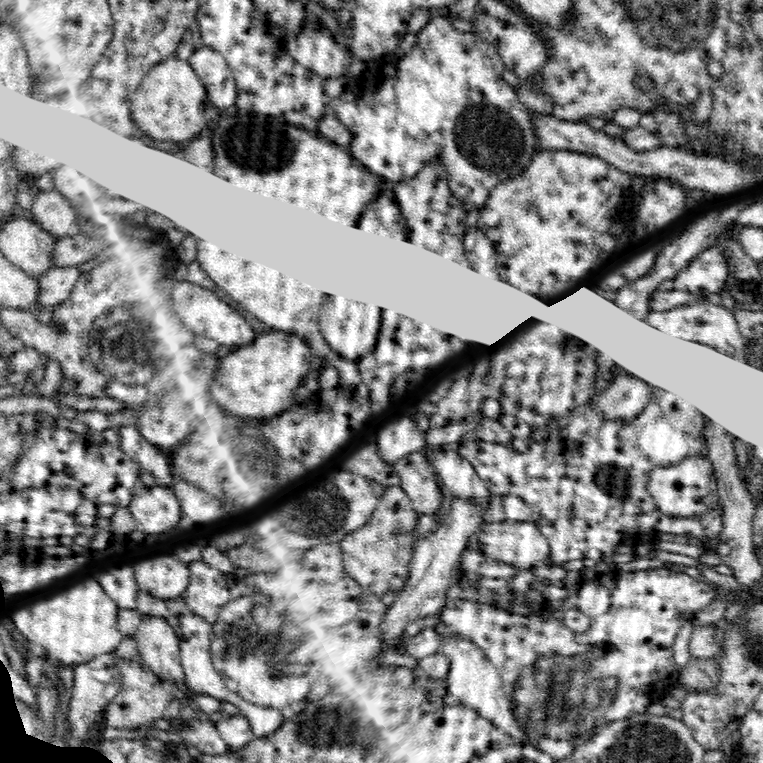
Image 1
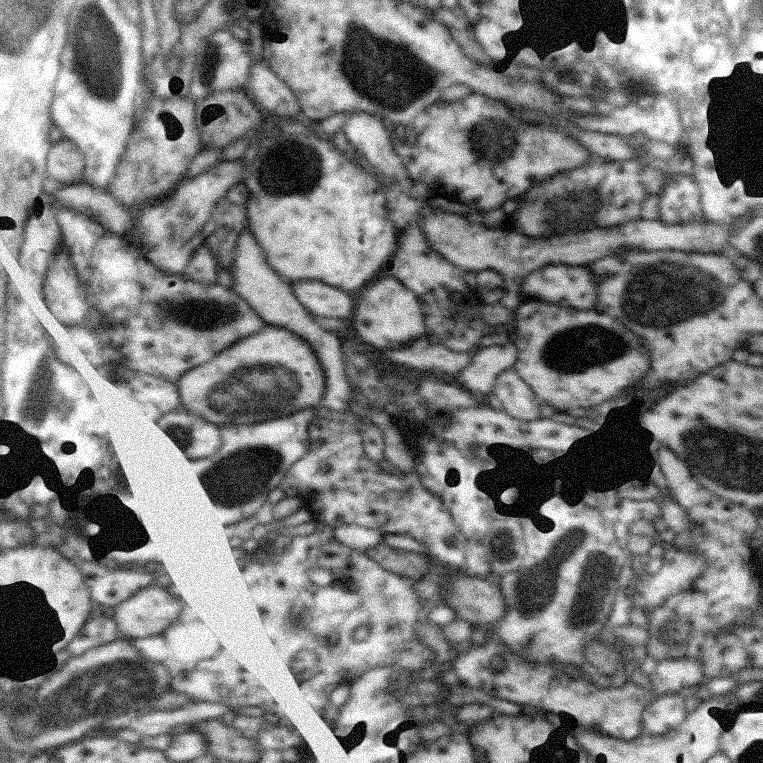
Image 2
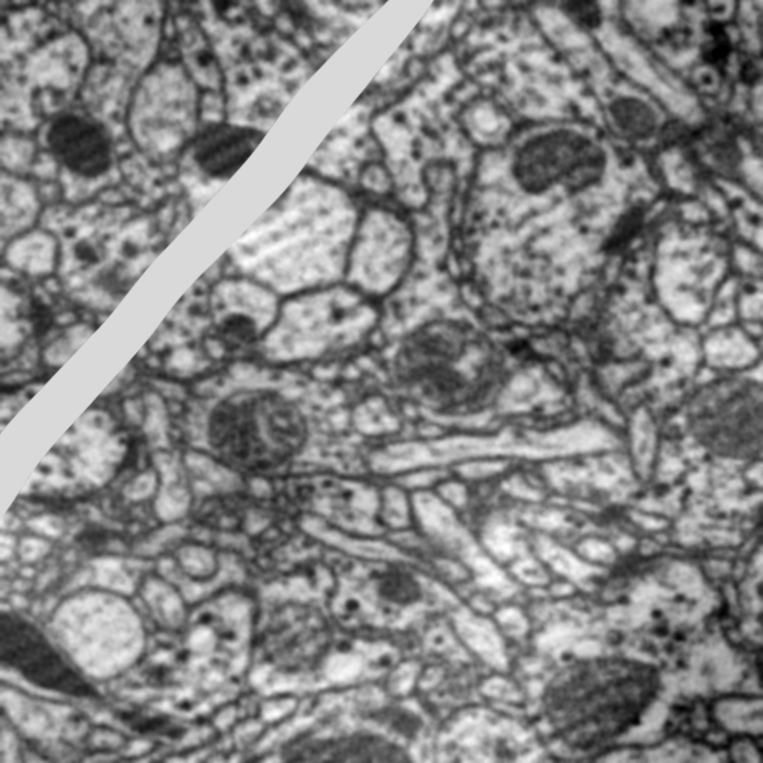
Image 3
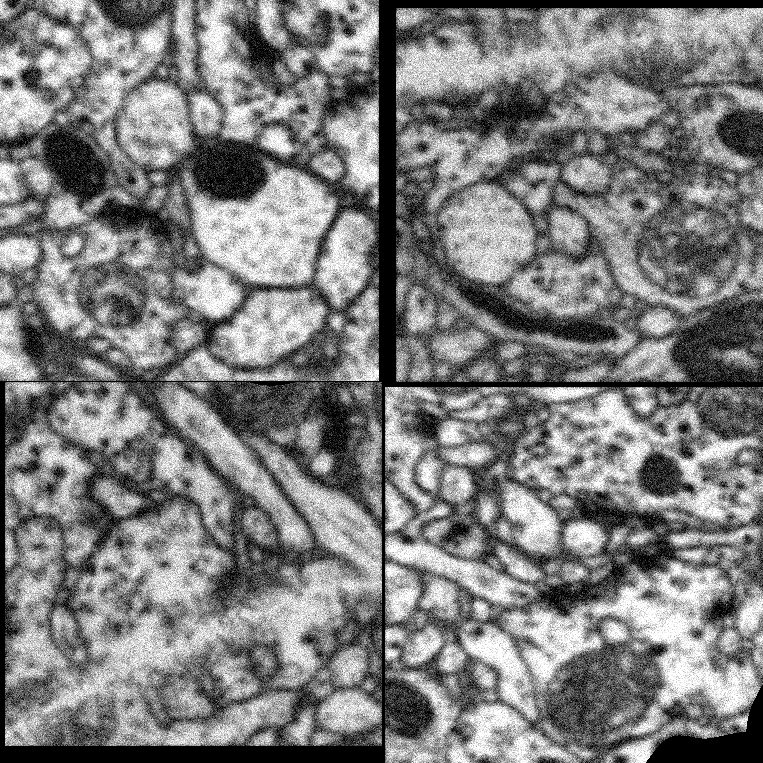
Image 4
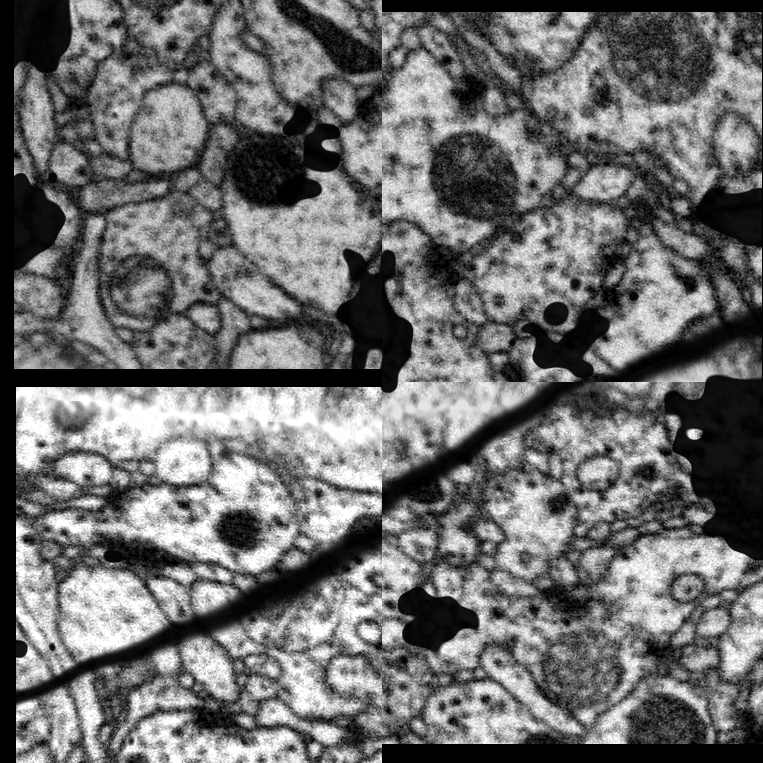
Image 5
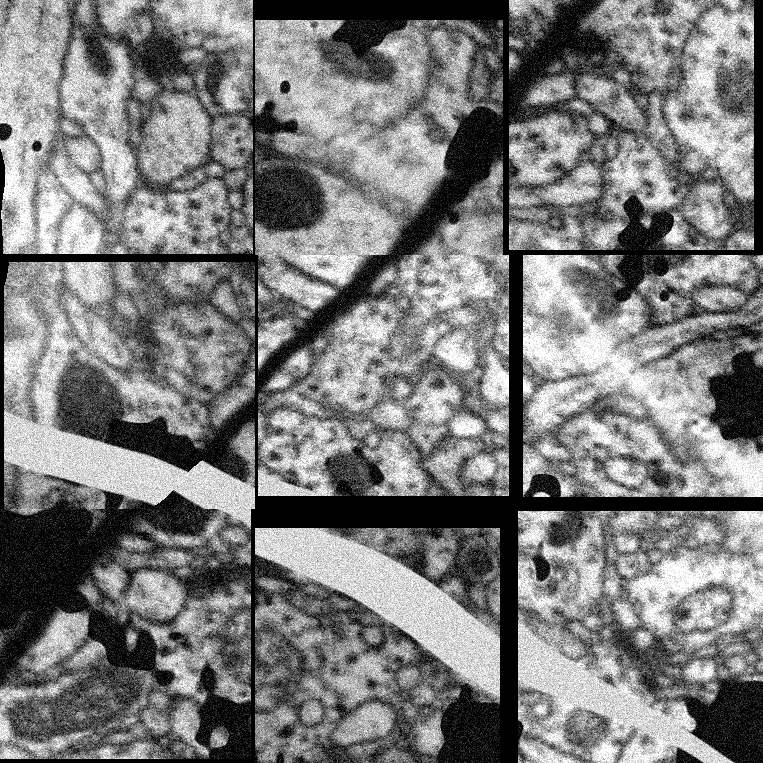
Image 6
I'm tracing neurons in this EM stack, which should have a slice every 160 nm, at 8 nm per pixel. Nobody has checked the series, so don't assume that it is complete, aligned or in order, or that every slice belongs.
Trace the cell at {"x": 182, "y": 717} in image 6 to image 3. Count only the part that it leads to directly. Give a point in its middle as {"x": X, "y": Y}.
{"x": 167, "y": 608}

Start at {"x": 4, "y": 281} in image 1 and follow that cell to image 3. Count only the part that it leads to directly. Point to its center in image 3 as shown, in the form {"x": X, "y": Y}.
{"x": 34, "y": 253}

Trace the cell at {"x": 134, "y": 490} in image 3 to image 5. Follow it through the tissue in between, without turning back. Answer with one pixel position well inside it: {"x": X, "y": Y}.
{"x": 185, "y": 462}

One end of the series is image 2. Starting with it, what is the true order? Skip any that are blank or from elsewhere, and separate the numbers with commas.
2, 6, 5, 1, 4, 3

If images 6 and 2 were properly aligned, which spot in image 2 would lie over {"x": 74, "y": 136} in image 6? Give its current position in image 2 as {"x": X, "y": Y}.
{"x": 63, "y": 142}

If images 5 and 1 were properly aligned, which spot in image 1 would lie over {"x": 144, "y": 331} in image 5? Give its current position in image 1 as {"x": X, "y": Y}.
{"x": 132, "y": 391}

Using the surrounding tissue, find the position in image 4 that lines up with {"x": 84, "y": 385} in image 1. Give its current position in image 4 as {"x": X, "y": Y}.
{"x": 69, "y": 327}

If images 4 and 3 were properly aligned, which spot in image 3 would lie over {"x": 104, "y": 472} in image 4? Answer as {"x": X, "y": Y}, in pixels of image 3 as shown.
{"x": 503, "y": 112}

